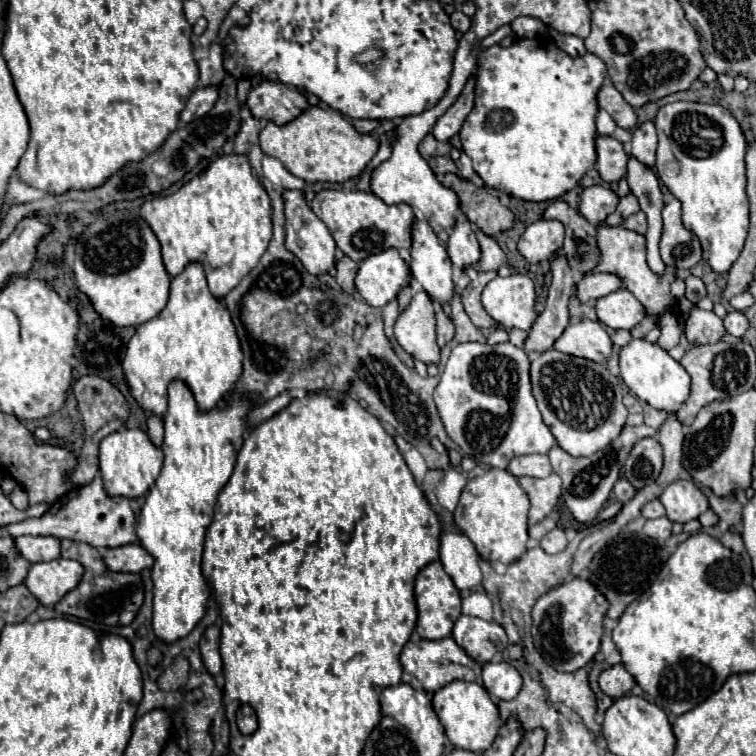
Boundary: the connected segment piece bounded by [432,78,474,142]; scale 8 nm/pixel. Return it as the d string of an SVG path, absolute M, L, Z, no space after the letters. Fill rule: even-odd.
M474 78L468 80L466 88L458 96L458 100L446 110L446 114L442 118L438 118L438 122L432 128L432 136L438 142L448 142L452 136L456 136L460 132L472 106L474 106Z

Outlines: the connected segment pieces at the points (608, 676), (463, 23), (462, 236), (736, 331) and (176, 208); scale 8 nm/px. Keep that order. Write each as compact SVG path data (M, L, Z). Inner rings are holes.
M622 664L610 666L608 670L604 670L598 678L598 686L600 690L610 696L610 698L620 698L624 694L628 694L634 688L634 676L630 676L630 672L626 672L626 668L622 668Z
M456 10L456 12L450 16L450 20L452 20L452 28L458 30L458 32L466 32L466 30L470 28L470 18L468 18L464 12L460 12L460 10Z
M456 220L450 232L446 250L454 266L468 268L480 260L480 246L468 220Z
M728 312L724 316L724 330L730 334L730 336L744 336L744 332L748 330L748 318L742 314L742 312Z
M238 154L214 158L208 166L208 172L204 170L172 196L152 198L144 202L140 208L140 218L148 222L148 226L152 228L162 246L162 260L168 274L178 276L188 264L200 262L206 272L208 288L212 296L218 300L224 298L230 290L234 290L240 284L240 280L258 264L260 256L266 252L266 246L272 238L270 214L272 208L266 190L262 188L262 184L258 184L258 178L252 174L250 164L246 164L246 156Z

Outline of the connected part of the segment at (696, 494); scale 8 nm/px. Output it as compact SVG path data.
M676 480L668 484L660 498L666 508L666 516L672 522L690 522L708 510L708 498L692 480Z

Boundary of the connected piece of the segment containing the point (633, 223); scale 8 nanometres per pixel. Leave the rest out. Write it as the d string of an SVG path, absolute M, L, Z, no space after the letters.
M640 210L640 212L624 218L622 226L628 228L628 230L634 230L634 232L638 232L638 234L644 234L644 232L646 232L646 226L648 226L648 224L646 224L646 214Z

